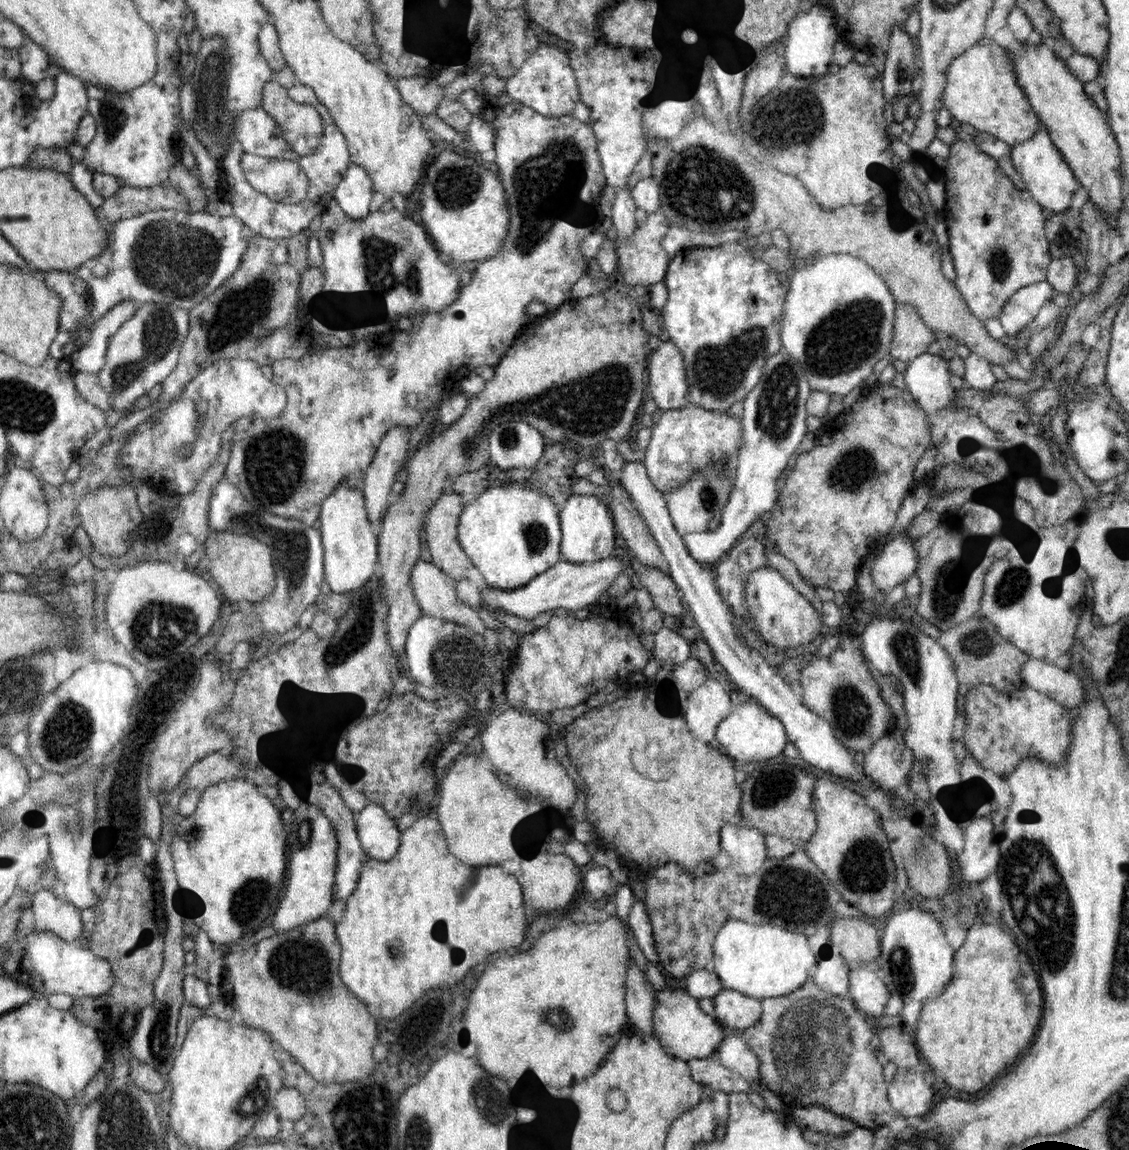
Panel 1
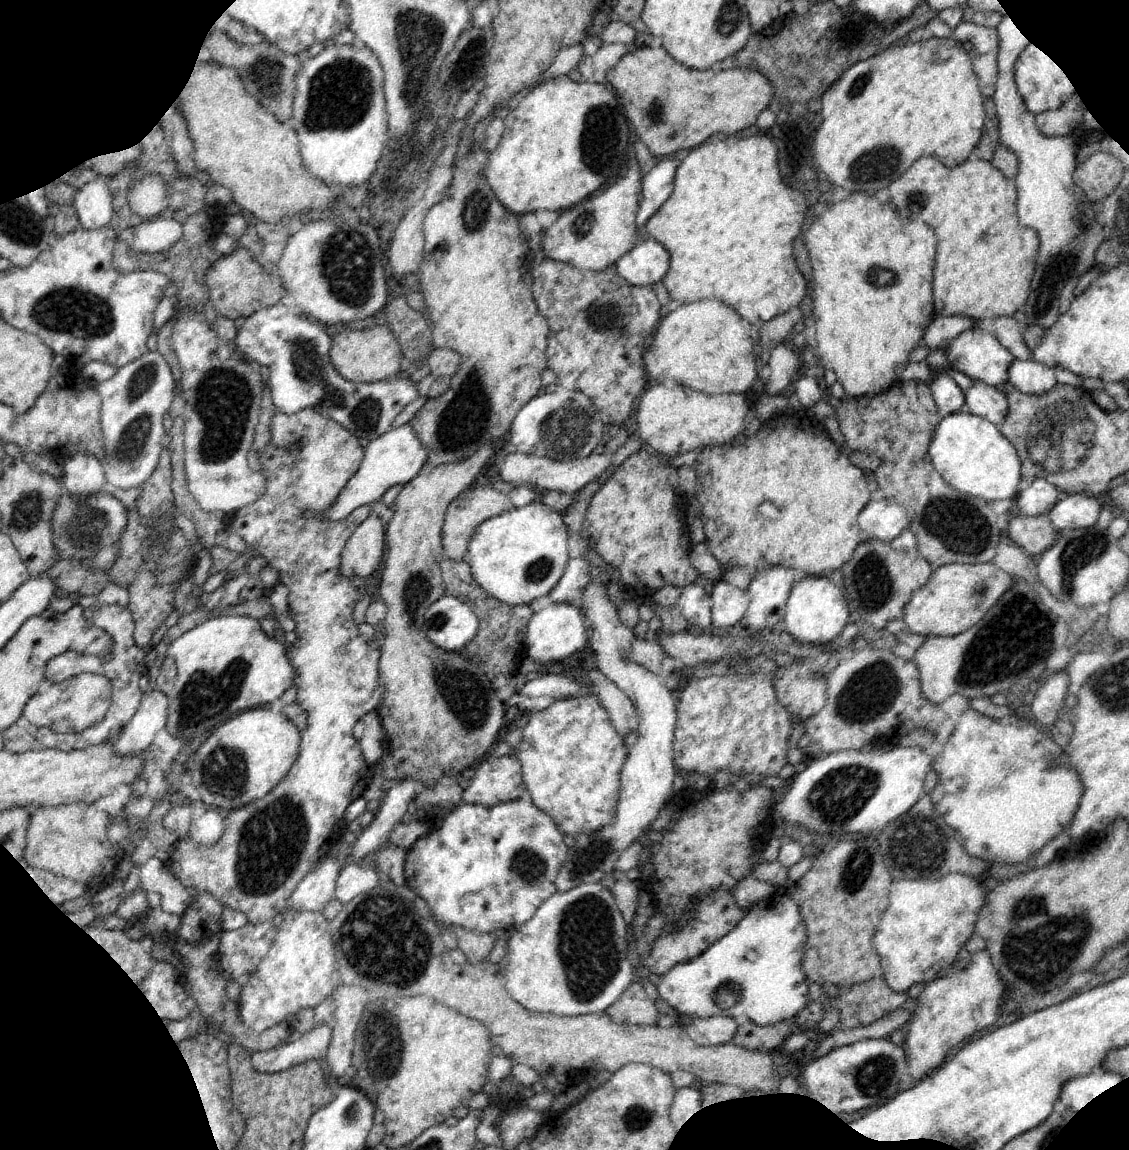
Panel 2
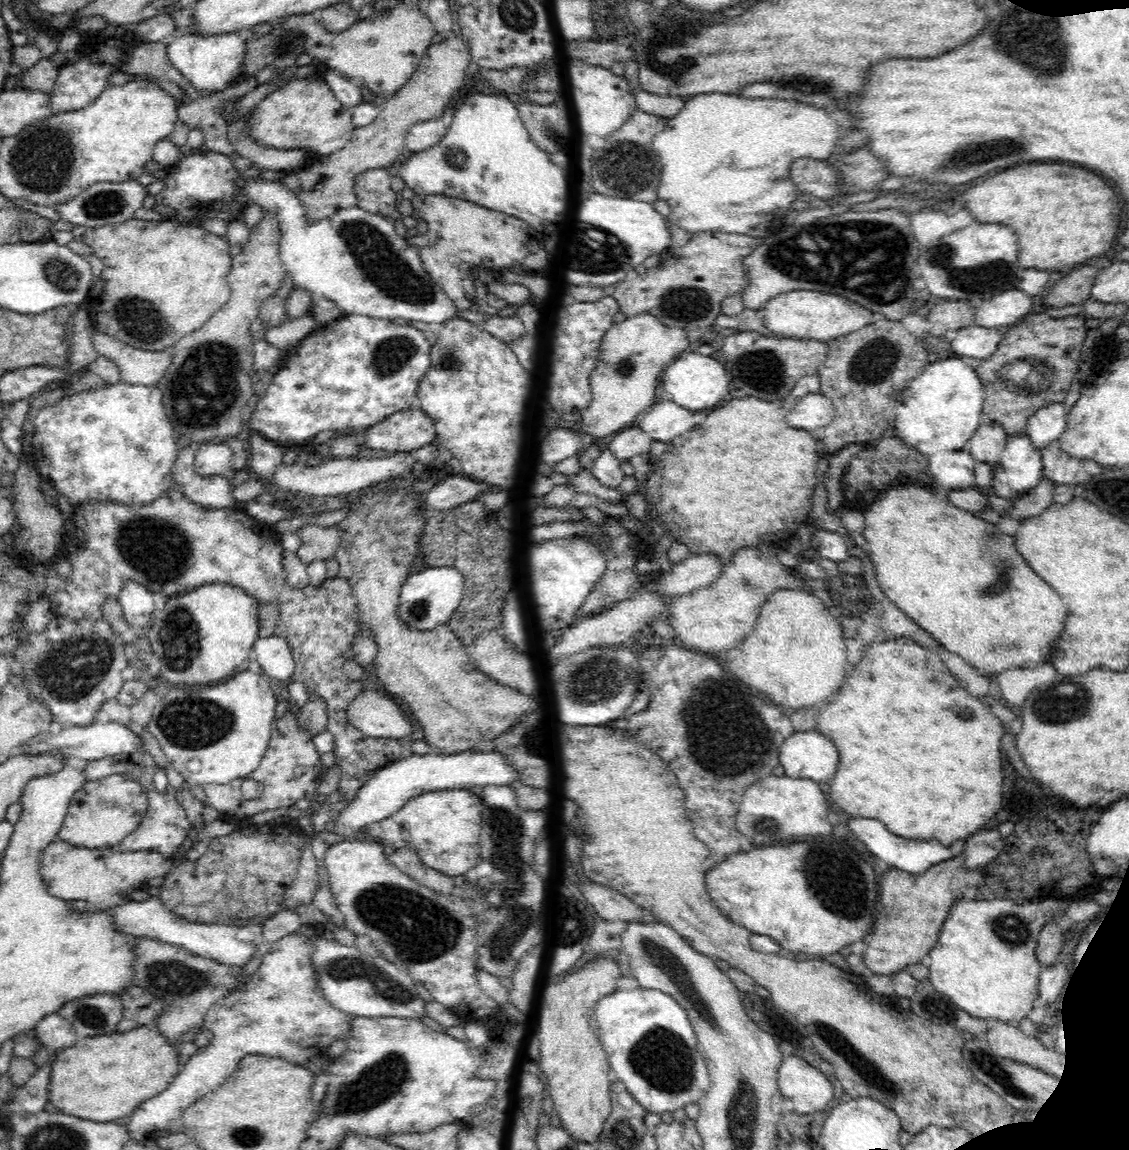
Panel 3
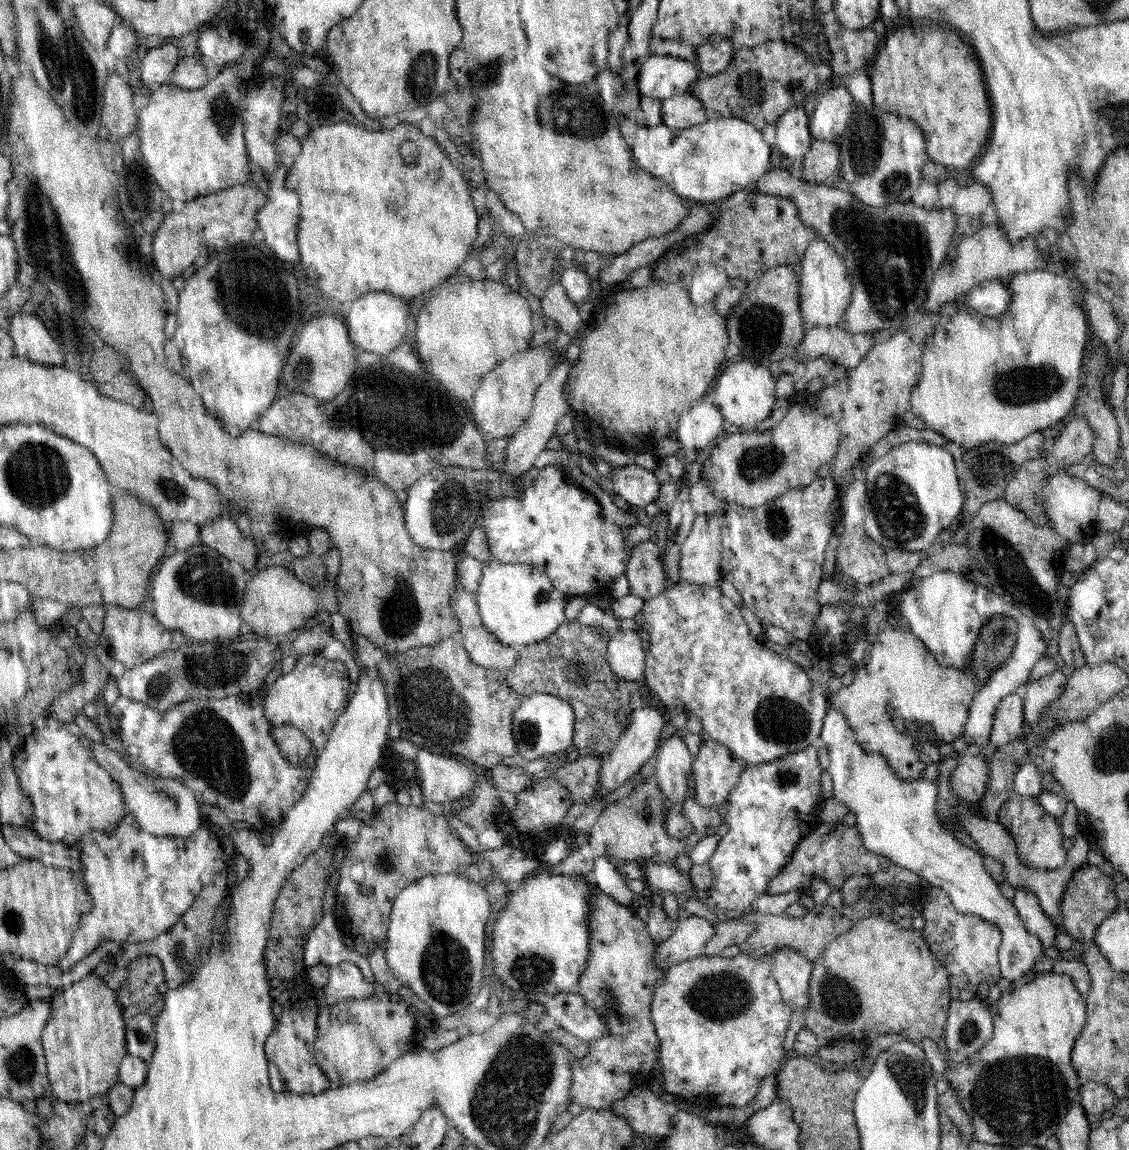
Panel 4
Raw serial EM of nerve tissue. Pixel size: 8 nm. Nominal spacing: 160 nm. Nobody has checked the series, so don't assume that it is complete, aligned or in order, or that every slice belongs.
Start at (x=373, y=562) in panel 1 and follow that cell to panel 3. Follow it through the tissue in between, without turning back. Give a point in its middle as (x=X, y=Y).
(x=381, y=796)

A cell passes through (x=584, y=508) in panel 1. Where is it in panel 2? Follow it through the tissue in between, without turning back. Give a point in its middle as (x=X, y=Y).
(x=558, y=629)

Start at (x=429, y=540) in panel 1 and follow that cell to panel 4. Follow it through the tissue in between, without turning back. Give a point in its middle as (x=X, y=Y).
(x=483, y=649)

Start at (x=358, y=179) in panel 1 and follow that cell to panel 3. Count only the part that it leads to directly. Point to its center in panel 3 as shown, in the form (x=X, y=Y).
(x=94, y=743)

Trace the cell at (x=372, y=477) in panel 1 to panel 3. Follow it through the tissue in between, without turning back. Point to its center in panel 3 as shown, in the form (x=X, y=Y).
(x=377, y=718)

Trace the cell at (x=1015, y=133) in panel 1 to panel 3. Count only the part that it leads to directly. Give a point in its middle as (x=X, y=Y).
(x=53, y=161)

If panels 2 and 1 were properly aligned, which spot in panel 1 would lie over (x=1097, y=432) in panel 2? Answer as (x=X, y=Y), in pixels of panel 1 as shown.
(x=833, y=1073)

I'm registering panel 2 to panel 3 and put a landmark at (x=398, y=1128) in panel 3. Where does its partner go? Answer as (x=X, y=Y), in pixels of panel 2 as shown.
(x=59, y=265)

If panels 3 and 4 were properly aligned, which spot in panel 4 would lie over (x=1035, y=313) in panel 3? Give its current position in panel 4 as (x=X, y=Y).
(x=820, y=85)

